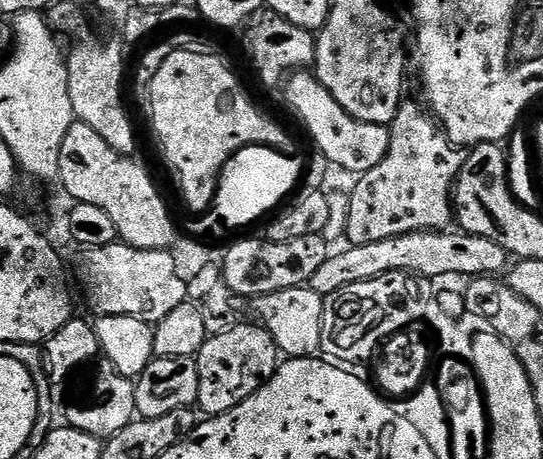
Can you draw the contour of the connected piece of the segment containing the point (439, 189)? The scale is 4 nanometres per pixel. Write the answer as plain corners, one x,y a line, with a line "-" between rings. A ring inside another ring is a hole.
409,102
402,103
401,107
397,109
395,118
392,124
388,125
389,129
389,149
387,154
383,158
383,162
379,162
379,166
375,166
372,170
367,170
361,173
361,177
358,180
358,185
355,186
355,190
349,194
350,208
347,210
347,222
346,232
344,239
348,241
350,245
366,244
367,242
383,242
387,238
395,238
396,236
402,236
403,234
409,234
411,232
435,232
438,230
445,230
454,223
455,213
453,211
453,186
457,182
457,175
459,170
465,164
465,156
462,155
458,149
449,141
449,137
440,126
440,123
420,103
409,104

